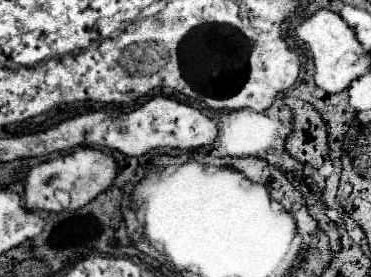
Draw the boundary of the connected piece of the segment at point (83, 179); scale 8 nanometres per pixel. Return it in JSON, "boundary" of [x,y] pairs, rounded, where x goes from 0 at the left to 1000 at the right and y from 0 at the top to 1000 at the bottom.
{"boundary":[[[210,534],[183,563],[124,578],[92,606],[75,614],[65,643],[65,744],[75,758],[113,758],[113,765],[162,765],[167,736],[146,715],[146,686],[167,679],[189,693],[189,758],[210,758],[226,736],[237,736],[248,715],[259,715],[270,693],[291,686],[313,628],[307,570],[264,549],[253,534]]]}

